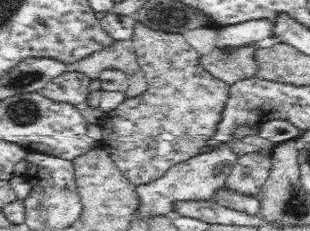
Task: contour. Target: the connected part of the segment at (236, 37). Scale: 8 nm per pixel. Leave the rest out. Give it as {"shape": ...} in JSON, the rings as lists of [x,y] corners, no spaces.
{"shape":[[[266,18],[251,19],[242,23],[219,26],[218,47],[244,47],[244,44],[262,42],[267,36],[272,36],[274,22]]]}

